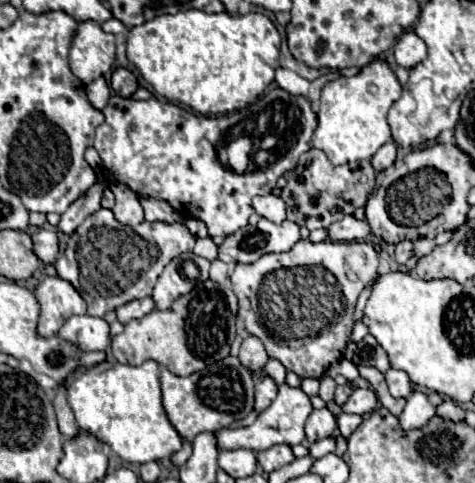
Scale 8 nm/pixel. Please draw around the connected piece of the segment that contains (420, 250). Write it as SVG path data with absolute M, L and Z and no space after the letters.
M420 238L420 240L414 242L414 256L416 256L416 258L422 258L422 256L430 254L434 248L436 248L436 242L434 242L434 240Z

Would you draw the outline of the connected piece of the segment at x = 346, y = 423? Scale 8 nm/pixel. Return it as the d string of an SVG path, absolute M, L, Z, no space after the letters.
M340 414L338 416L338 432L344 436L344 438L348 438L354 430L356 430L356 426L362 422L362 418L358 416L358 414Z

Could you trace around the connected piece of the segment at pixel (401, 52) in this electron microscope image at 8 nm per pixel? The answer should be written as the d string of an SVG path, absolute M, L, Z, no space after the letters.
M412 30L404 32L400 36L400 40L394 46L394 54L396 54L396 62L404 68L414 68L416 64L420 64L426 58L426 44L422 38L418 38Z

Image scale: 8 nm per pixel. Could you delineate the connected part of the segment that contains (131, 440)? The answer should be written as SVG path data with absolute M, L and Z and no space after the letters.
M104 360L86 368L70 382L68 404L82 432L90 432L98 440L106 442L122 460L130 464L170 458L182 448L182 438L162 408L160 372L154 360L146 360L140 366L124 366Z

